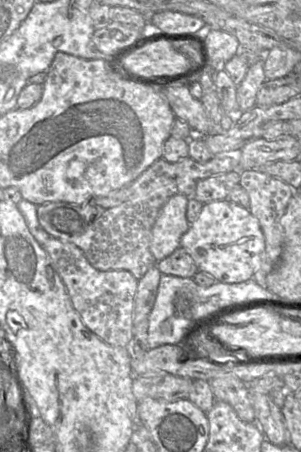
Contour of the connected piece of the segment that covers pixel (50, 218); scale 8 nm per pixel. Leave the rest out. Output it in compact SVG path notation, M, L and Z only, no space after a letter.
M234 150L215 154L205 163L189 156L174 163L161 158L136 180L105 197L93 198L84 204L55 201L37 205L38 220L50 236L78 246L94 268L127 270L140 280L149 268L157 265L150 250L152 228L167 200L175 194L193 197L199 181L238 170L240 157L241 150Z

